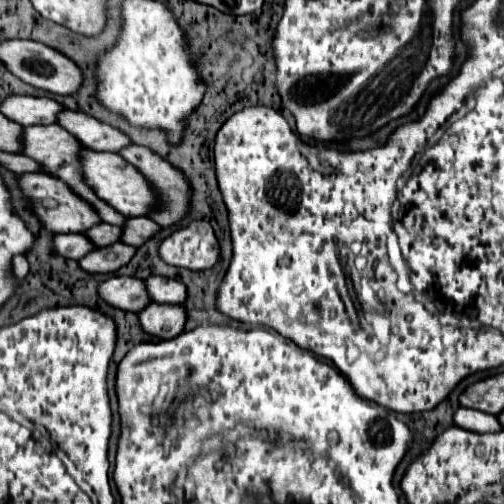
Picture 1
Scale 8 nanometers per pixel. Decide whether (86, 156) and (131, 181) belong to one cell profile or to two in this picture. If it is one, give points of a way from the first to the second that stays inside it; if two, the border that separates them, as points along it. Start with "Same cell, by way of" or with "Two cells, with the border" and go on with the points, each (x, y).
Same cell, by way of (107, 171)

